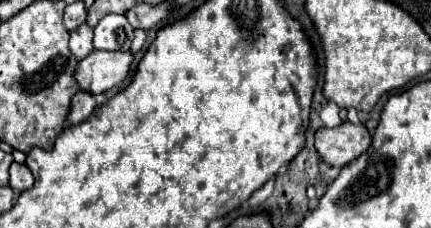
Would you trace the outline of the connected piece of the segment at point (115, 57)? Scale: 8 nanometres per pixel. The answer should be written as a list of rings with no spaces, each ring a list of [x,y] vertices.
[[[93,50],[87,58],[77,62],[75,82],[79,90],[87,90],[89,94],[103,94],[105,90],[121,84],[129,72],[133,56],[131,52],[101,52]]]

